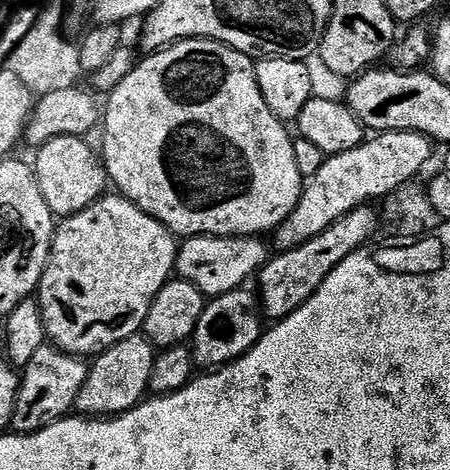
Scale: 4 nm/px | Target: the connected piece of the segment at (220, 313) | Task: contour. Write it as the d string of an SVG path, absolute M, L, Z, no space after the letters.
M241 288L228 294L213 297L200 316L196 330L190 339L190 349L193 362L200 370L217 370L244 356L253 348L262 333L262 318L258 307L257 297L247 289Z

